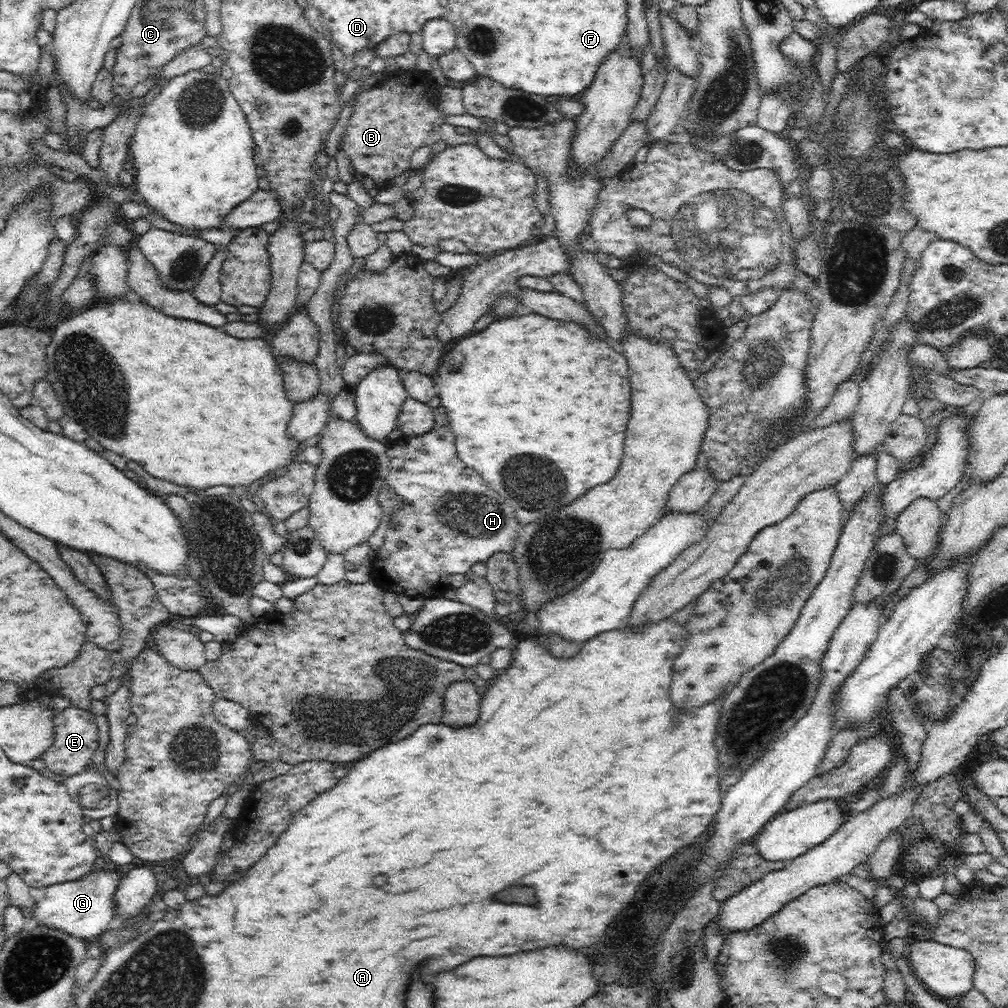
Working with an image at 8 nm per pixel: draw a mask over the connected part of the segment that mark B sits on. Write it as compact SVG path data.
M399 69L386 75L371 89L360 93L355 100L355 107L347 124L339 149L350 157L351 165L356 170L357 181L370 178L377 190L394 185L395 179L409 171L410 158L416 150L440 140L440 126L445 123L446 115L437 106L437 90L434 79L429 73L415 69Z

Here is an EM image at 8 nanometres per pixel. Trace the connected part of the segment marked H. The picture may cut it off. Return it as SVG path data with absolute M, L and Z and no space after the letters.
M438 405L434 412L434 427L426 434L402 435L387 447L390 464L386 483L405 500L405 505L394 509L382 546L371 560L370 573L370 580L383 591L423 599L443 597L450 588L448 578L452 574L465 575L473 564L486 562L496 552L510 553L521 528L513 506L460 460L446 409Z

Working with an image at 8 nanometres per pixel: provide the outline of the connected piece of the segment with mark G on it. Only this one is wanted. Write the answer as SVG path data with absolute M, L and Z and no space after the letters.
M117 871L89 872L75 881L61 882L46 887L46 894L38 900L31 914L32 924L60 929L76 938L101 936L114 925L114 894L121 876Z

